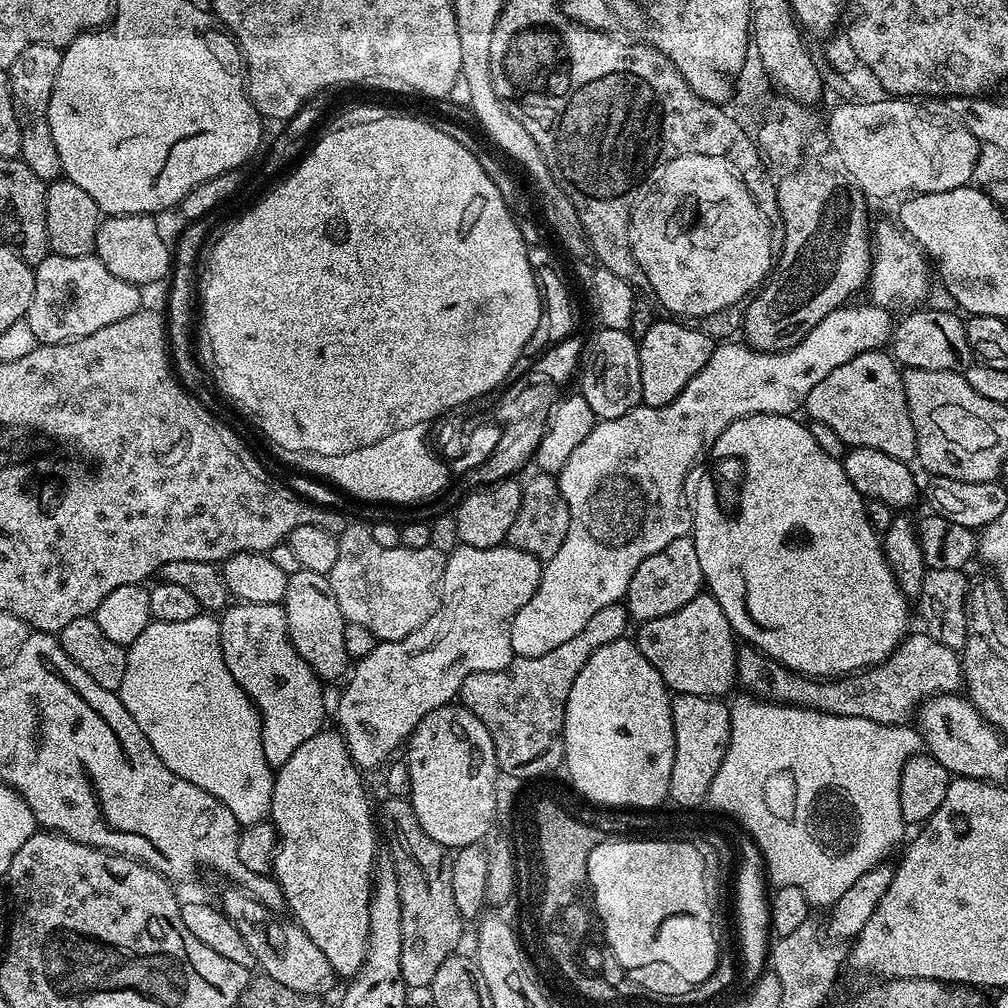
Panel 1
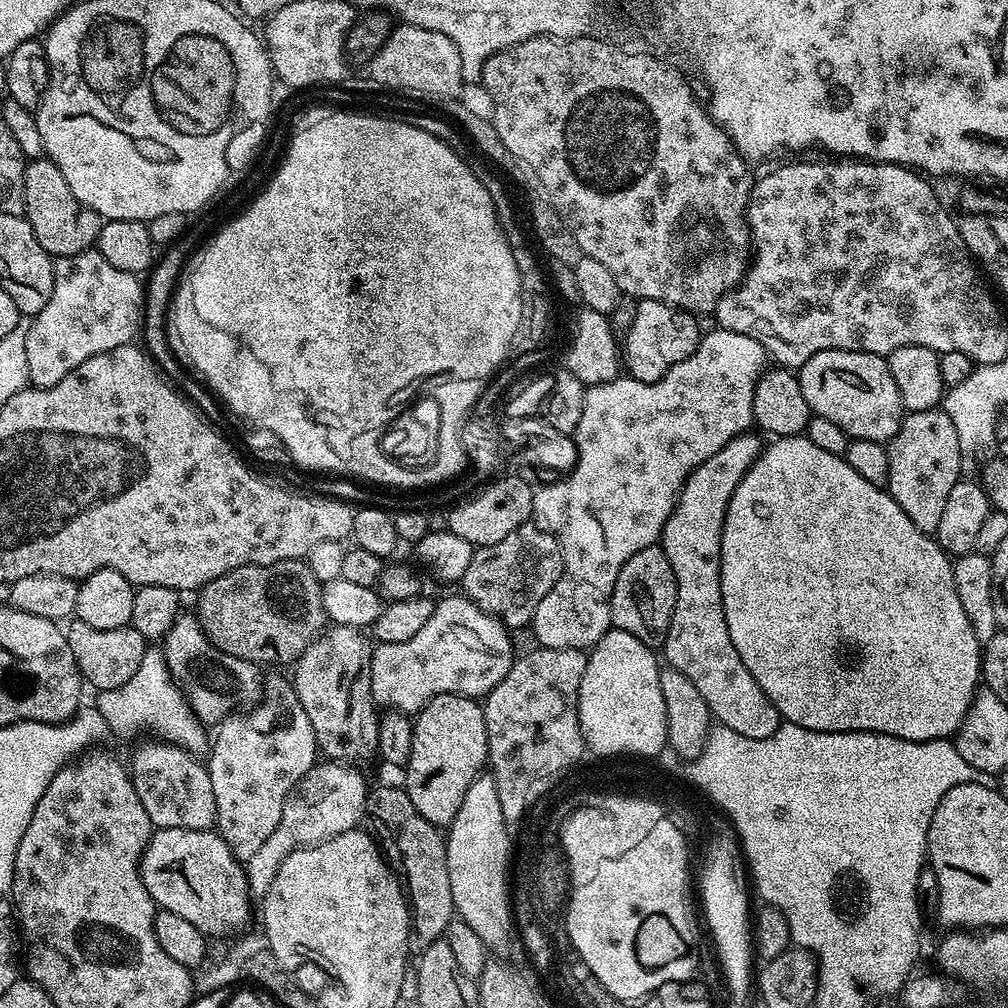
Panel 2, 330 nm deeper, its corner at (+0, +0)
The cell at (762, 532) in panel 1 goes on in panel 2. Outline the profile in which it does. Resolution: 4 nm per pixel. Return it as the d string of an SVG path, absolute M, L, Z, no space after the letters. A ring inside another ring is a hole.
M804 434L782 436L771 443L757 456L742 482L738 482L730 498L722 534L722 606L730 642L734 642L738 658L742 658L742 666L750 670L754 682L758 682L781 717L794 726L815 732L881 732L914 742L955 737L982 684L982 645L974 634L970 618L966 618L966 610L962 610L962 601L954 586L953 561L948 553L943 552L929 533L918 530L918 526L906 518L902 506L894 502L887 490L866 482L862 474L850 470L843 455L826 453Z

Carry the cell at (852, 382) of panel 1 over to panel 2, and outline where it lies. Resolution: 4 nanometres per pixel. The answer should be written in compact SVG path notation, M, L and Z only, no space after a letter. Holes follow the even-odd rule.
M831 348L801 364L798 375L802 394L813 414L834 422L849 438L887 445L898 434L906 409L885 357Z

